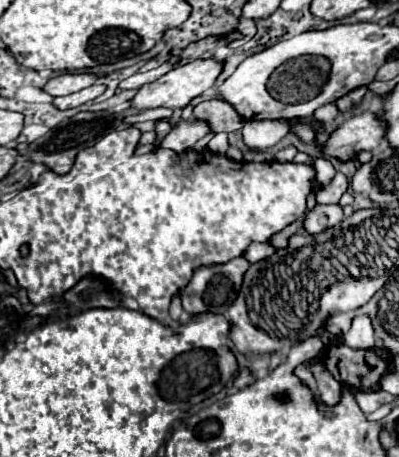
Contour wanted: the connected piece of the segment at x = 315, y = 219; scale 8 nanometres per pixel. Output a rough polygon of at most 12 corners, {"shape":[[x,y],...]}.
{"shape":[[316,204],[302,218],[304,232],[318,234],[342,222],[338,204]]}

